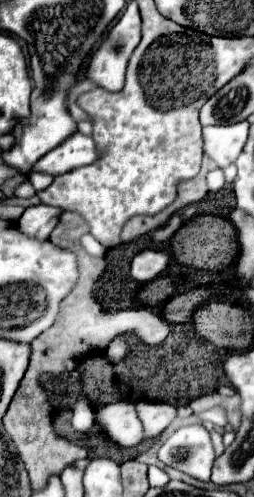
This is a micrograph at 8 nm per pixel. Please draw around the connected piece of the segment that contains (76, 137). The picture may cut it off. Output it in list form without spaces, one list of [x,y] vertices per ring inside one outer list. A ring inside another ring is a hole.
[[[76,130],[70,138],[64,140],[64,144],[56,146],[46,156],[42,156],[36,162],[34,170],[58,176],[58,174],[70,172],[74,168],[92,164],[98,156],[100,156],[100,152],[96,150],[92,136],[84,136],[80,130]]]

